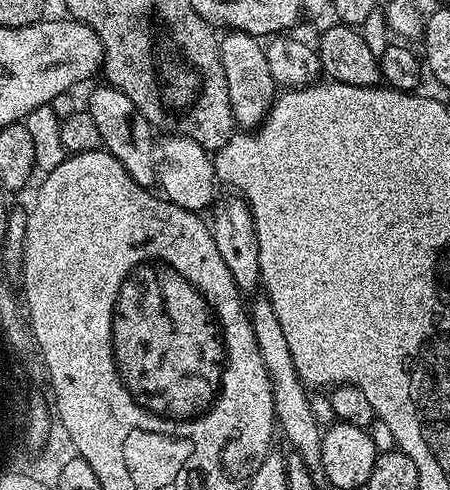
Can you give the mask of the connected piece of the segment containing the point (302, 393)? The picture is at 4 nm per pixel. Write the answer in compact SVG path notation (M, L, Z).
M260 296L248 313L253 324L253 332L257 340L257 348L261 359L264 360L265 370L269 374L270 386L273 389L273 406L275 421L279 431L286 436L294 452L309 469L314 472L322 465L322 427L320 428L312 406L308 400L307 389L299 380L292 360L291 349L284 340L284 330L276 317L270 299Z

